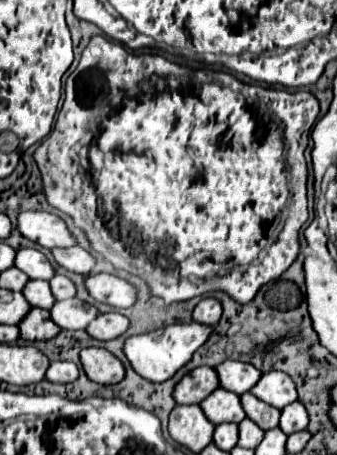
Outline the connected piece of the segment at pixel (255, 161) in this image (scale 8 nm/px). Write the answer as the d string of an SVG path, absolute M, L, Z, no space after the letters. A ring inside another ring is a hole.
M94 35L90 39L90 43L86 45L78 67L74 69L74 73L68 75L64 105L58 113L54 129L40 143L40 147L34 151L34 161L42 173L42 181L46 187L46 201L54 209L72 217L74 225L84 231L84 235L90 241L90 247L96 253L100 253L104 261L112 263L116 269L124 269L126 273L144 279L146 285L150 287L152 295L160 295L160 299L164 299L168 303L182 303L182 301L198 297L198 295L206 295L212 291L224 291L236 303L246 305L254 299L254 295L260 291L262 285L278 279L294 263L294 259L300 251L298 231L308 221L308 205L306 205L308 203L308 199L306 199L308 165L304 159L304 151L308 147L310 129L314 127L318 115L320 115L318 99L308 91L288 93L284 89L264 89L258 85L244 85L226 71L194 71L190 67L170 63L160 55L150 55L150 53L136 55L136 53L124 49L120 43L114 43L102 35ZM88 129L92 129L92 139L88 145L90 171L86 171L84 179L76 181L76 187L82 187L82 195L86 195L86 191L94 191L94 195L98 195L98 207L94 207L94 211L90 211L90 203L82 203L82 209L76 209L74 193L72 193L72 179L78 173L78 165L74 163L74 145L80 143L80 139L88 135ZM130 223L134 223L134 227L138 227L138 231L142 231L142 235L132 235ZM262 249L266 249L266 253L260 261L256 261Z

